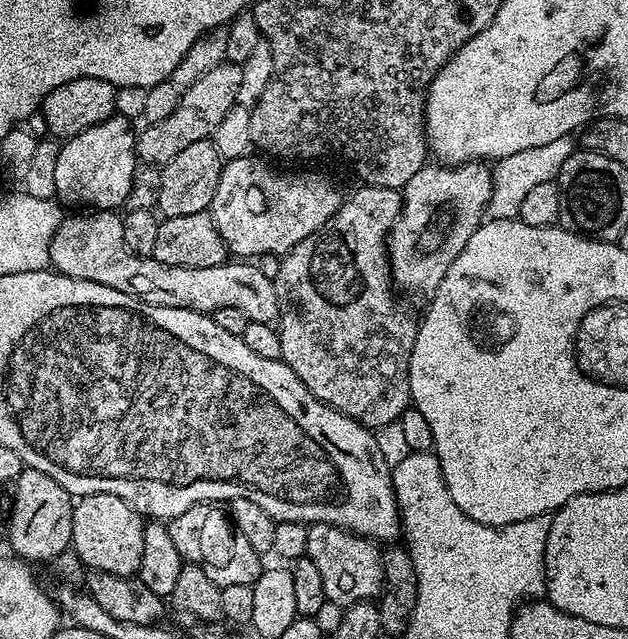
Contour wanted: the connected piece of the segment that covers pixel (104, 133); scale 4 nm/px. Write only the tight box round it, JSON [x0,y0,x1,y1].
[54,114,138,210]

